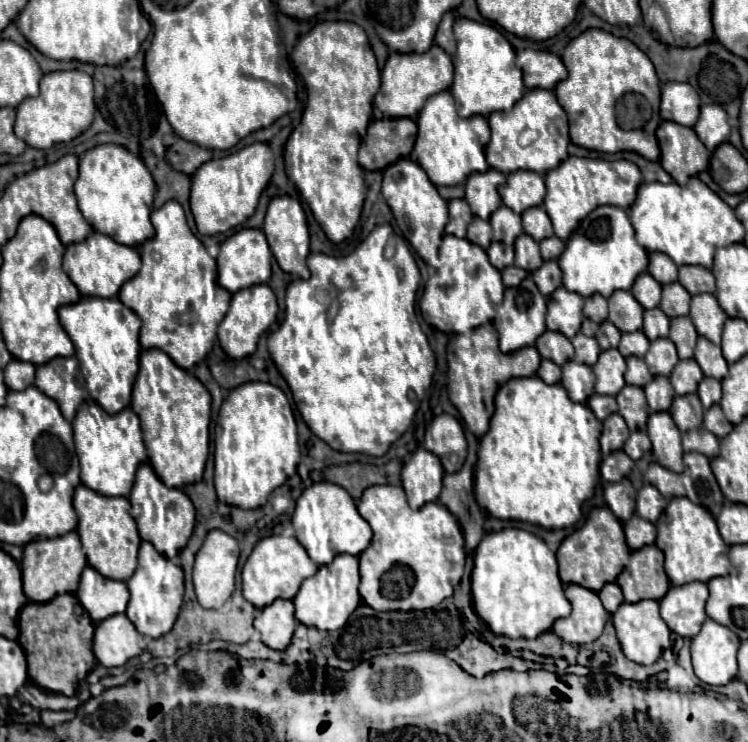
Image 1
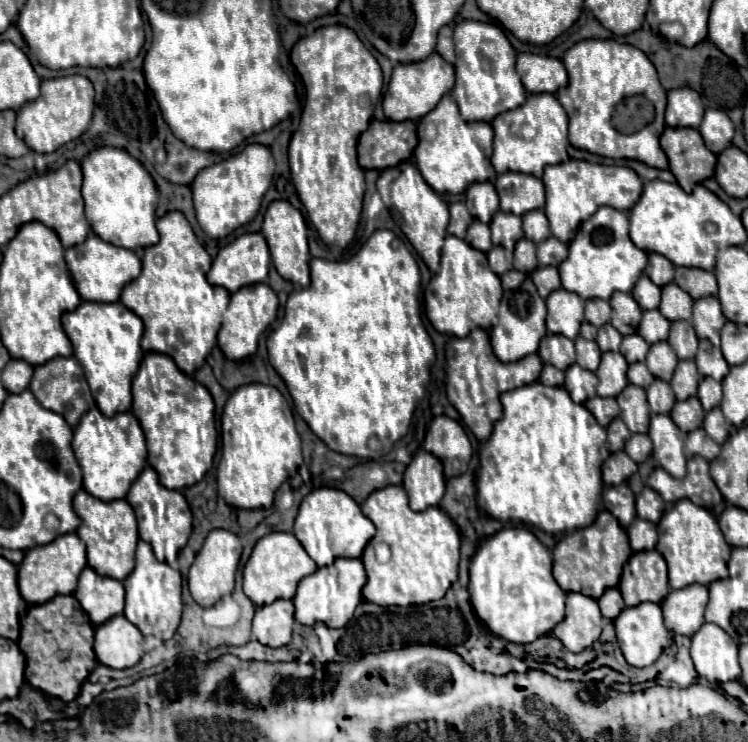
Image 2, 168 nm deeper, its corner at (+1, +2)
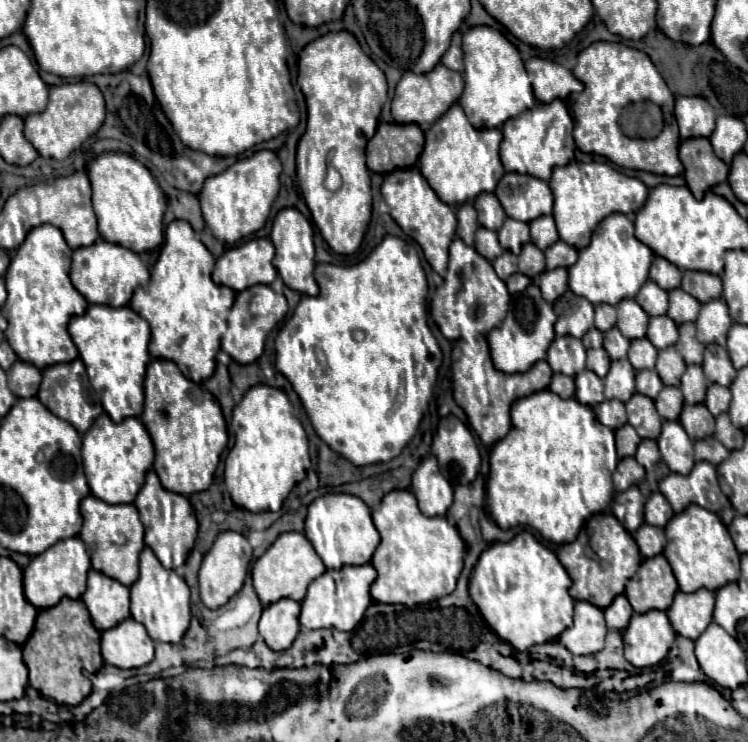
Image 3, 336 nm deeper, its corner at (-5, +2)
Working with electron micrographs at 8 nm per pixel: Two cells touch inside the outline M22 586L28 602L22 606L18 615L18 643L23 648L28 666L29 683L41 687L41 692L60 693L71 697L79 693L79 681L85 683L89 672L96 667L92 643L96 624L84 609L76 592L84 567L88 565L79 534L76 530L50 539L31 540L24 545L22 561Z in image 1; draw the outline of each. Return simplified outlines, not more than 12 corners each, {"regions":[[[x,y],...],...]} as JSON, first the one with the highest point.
{"regions":[[[76,530],[24,545],[30,602],[76,594],[88,565]],[[76,594],[28,601],[18,643],[29,683],[71,697],[96,667]]]}

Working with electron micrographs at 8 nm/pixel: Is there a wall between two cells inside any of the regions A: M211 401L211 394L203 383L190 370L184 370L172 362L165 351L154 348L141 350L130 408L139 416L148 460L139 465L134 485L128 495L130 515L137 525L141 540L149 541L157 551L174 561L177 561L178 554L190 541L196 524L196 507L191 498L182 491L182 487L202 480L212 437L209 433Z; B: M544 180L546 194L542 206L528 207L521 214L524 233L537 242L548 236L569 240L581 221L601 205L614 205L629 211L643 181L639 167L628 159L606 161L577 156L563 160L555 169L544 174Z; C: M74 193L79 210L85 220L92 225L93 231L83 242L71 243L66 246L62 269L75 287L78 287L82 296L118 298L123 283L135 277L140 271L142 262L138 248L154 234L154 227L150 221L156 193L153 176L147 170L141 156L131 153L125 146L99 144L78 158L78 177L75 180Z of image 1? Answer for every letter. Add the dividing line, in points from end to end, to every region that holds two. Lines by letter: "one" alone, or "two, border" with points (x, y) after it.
A: two, border (146, 461), (168, 486), (181, 488)
B: two, border (543, 205), (550, 218), (554, 235)
C: two, border (93, 231), (102, 232), (117, 242), (137, 248)

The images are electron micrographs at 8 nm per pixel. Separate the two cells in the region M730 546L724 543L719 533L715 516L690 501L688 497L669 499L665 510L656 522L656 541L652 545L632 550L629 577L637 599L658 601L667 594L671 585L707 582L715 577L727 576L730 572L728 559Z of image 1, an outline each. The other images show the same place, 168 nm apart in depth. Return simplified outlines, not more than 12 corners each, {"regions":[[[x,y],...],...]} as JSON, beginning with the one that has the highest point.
{"regions":[[[688,497],[656,522],[670,584],[730,572],[715,516]],[[655,544],[632,550],[637,599],[659,602],[671,584]]]}

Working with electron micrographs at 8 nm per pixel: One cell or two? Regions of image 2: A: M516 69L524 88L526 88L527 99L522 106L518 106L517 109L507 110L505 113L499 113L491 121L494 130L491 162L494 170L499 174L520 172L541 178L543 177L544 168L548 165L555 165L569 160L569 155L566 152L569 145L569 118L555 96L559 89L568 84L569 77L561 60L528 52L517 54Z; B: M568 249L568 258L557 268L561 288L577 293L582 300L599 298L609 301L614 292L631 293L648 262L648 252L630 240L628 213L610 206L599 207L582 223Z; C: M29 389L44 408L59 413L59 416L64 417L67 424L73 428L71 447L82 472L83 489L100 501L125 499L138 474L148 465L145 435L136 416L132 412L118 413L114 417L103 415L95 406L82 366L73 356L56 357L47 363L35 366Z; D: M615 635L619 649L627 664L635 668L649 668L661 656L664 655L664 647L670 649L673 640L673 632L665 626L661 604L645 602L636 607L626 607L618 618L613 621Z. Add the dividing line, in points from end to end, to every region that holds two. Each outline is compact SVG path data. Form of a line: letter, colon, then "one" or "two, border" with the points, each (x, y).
A: two, border (527, 94), (537, 92), (550, 92), (554, 94)
B: one
C: two, border (94, 406), (80, 418), (74, 428)
D: one

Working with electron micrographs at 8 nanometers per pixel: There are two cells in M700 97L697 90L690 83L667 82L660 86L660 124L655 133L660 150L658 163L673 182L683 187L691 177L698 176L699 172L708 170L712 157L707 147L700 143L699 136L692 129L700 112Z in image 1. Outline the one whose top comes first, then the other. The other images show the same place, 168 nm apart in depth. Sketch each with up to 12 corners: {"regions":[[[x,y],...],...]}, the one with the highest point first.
{"regions":[[[690,83],[660,86],[660,117],[692,127],[700,97]],[[661,120],[658,163],[677,185],[708,170],[692,127]]]}

